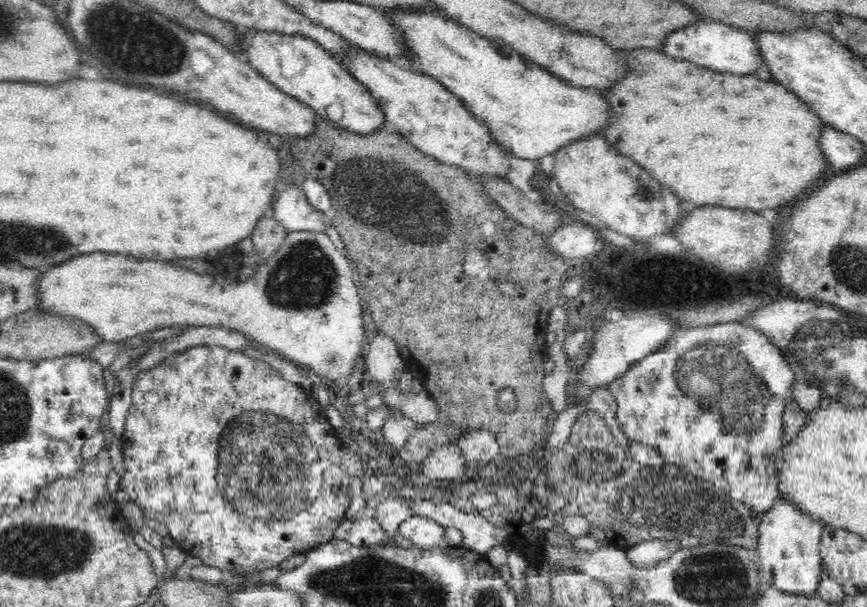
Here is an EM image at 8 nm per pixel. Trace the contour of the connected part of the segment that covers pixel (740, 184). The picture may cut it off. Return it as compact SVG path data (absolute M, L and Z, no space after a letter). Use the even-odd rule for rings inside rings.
M622 49L617 52L617 60L625 67L625 74L613 85L602 88L601 96L609 104L609 122L602 127L599 134L606 138L608 144L614 144L622 156L628 156L636 164L640 164L661 187L669 189L680 200L697 205L712 204L712 206L726 206L726 208L748 208L748 210L764 210L764 208L778 208L794 200L800 192L808 190L818 178L824 178L826 164L824 156L816 148L816 140L820 139L824 122L816 116L794 93L772 80L760 80L752 74L742 76L734 73L714 72L702 68L697 64L666 56L661 50Z

